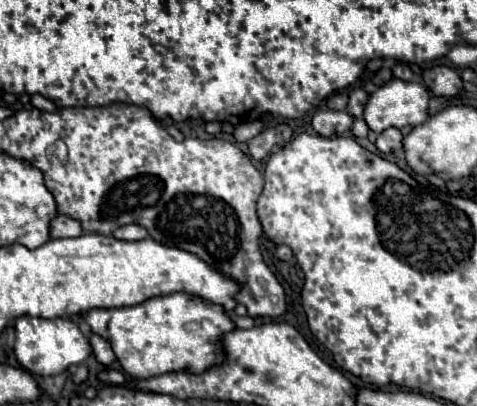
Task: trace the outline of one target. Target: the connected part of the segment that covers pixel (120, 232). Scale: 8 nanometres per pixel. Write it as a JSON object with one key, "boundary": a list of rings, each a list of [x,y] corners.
{"boundary":[[[129,224],[129,226],[121,226],[113,232],[113,238],[117,240],[127,240],[127,242],[139,242],[139,240],[145,240],[147,238],[147,230],[141,228],[141,226],[135,226],[135,224]]]}

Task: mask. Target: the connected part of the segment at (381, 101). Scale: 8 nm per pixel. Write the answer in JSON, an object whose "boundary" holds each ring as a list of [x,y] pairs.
{"boundary":[[[391,80],[377,88],[365,106],[367,126],[381,134],[387,128],[417,126],[427,120],[429,92],[417,82]]]}

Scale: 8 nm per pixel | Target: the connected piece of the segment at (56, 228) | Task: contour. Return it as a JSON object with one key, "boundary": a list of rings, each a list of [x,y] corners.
{"boundary":[[[57,216],[55,220],[51,220],[49,234],[51,238],[71,238],[71,236],[81,236],[83,230],[77,220],[71,220],[67,216]]]}

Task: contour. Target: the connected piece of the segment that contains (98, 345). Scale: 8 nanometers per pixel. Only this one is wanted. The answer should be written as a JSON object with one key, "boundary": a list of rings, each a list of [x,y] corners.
{"boundary":[[[91,334],[91,336],[89,336],[89,342],[91,342],[91,346],[93,346],[95,358],[97,358],[103,366],[111,366],[113,360],[115,360],[115,354],[113,354],[109,342],[107,342],[105,338],[97,336],[97,334]]]}

